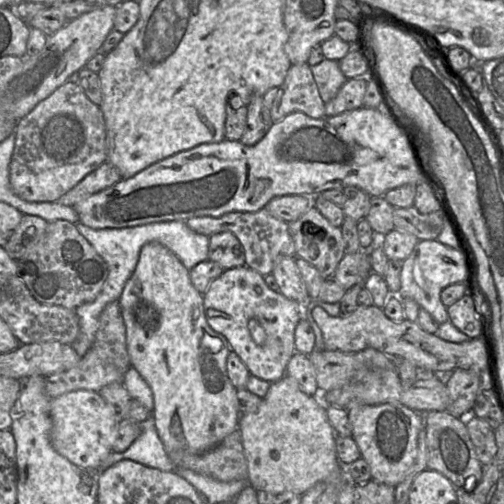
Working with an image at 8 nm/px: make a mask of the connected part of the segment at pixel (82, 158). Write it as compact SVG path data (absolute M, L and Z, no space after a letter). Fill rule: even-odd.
M67 80L17 122L10 163L11 188L21 199L28 202L57 201L107 159L106 125L100 106L86 96L77 81Z

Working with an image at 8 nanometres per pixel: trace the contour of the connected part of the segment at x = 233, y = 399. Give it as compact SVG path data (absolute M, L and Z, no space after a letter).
M159 242L146 243L140 251L139 260L135 271L128 279L119 298L119 304L126 326L127 350L134 366L150 386L154 397L153 417L158 435L163 442L166 453L176 450L186 450L192 453L204 453L225 437L239 429L239 419L242 413L238 408L237 389L232 384L227 374L227 357L232 350L227 339L220 333L215 332L207 323L203 305L203 294L192 284L189 271L180 259L166 246Z

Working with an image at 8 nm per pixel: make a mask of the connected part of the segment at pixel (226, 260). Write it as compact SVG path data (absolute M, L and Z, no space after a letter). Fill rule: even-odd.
M229 231L209 236L209 260L224 270L245 265L245 253L239 239Z

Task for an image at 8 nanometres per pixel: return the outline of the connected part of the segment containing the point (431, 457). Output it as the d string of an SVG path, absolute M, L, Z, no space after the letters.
M430 411L424 415L424 429L426 430L427 468L444 475L454 487L463 487L467 491L472 491L482 478L482 464L477 458L465 418L455 417L447 411Z

